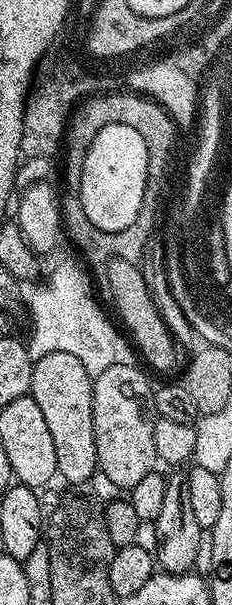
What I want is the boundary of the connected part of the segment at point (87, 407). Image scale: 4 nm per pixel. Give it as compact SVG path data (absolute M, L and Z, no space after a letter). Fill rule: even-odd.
M50 353L35 360L29 396L40 403L40 411L48 423L48 432L52 434L52 444L56 447L56 467L58 477L70 485L85 486L92 475L99 472L98 456L96 455L96 431L94 430L94 383L86 373L82 362L69 353Z

